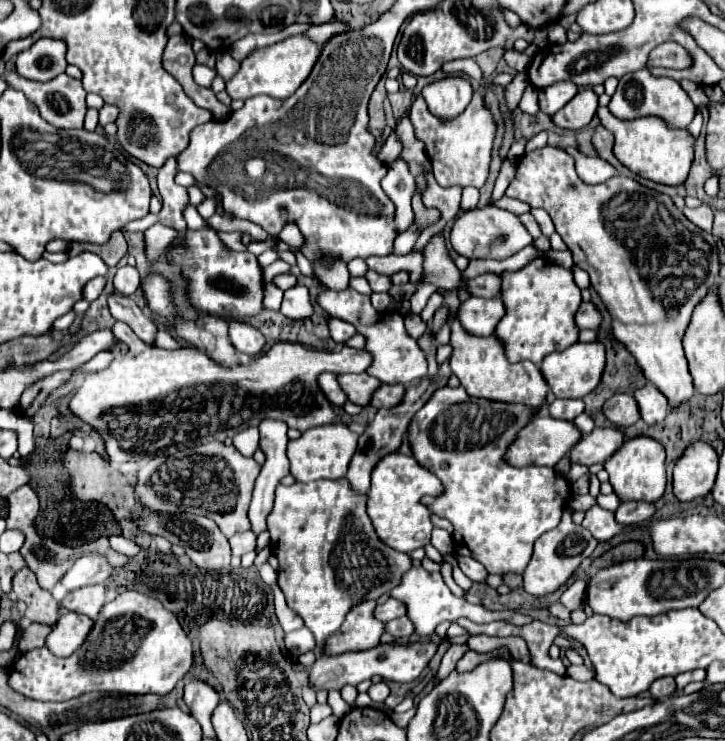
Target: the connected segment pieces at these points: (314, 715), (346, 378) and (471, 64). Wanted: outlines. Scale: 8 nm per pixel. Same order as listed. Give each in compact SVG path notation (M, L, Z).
M315 702L315 706L313 706L310 710L311 724L317 724L317 722L321 722L323 718L327 718L327 716L331 716L331 714L333 714L329 704L317 704L317 702Z
M341 374L339 382L347 394L347 398L355 404L361 404L363 408L369 406L373 392L381 386L381 382L369 374Z
M463 58L445 63L441 68L446 74L466 73L468 76L481 80L483 72L472 58Z

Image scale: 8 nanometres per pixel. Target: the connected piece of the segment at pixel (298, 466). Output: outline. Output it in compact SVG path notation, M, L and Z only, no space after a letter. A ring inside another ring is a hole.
M337 422L333 426L317 426L313 430L303 432L297 440L291 440L287 446L287 458L289 458L289 474L297 482L311 482L319 478L337 480L347 474L347 466L357 450L357 438L353 430L349 430L343 422Z

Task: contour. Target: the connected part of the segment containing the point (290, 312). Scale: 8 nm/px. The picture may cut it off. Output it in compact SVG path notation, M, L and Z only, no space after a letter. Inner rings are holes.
M295 284L293 288L285 290L281 312L293 320L311 316L313 308L311 308L311 300L309 300L309 290L303 284Z

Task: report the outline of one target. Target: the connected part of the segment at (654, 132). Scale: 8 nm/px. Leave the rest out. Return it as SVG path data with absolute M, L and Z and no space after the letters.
M598 106L596 114L607 130L615 132L613 154L627 170L665 186L679 186L687 180L693 162L693 138L687 130L669 130L665 122L659 122L657 118L637 118L633 122L619 122L619 118L613 116L607 106Z

